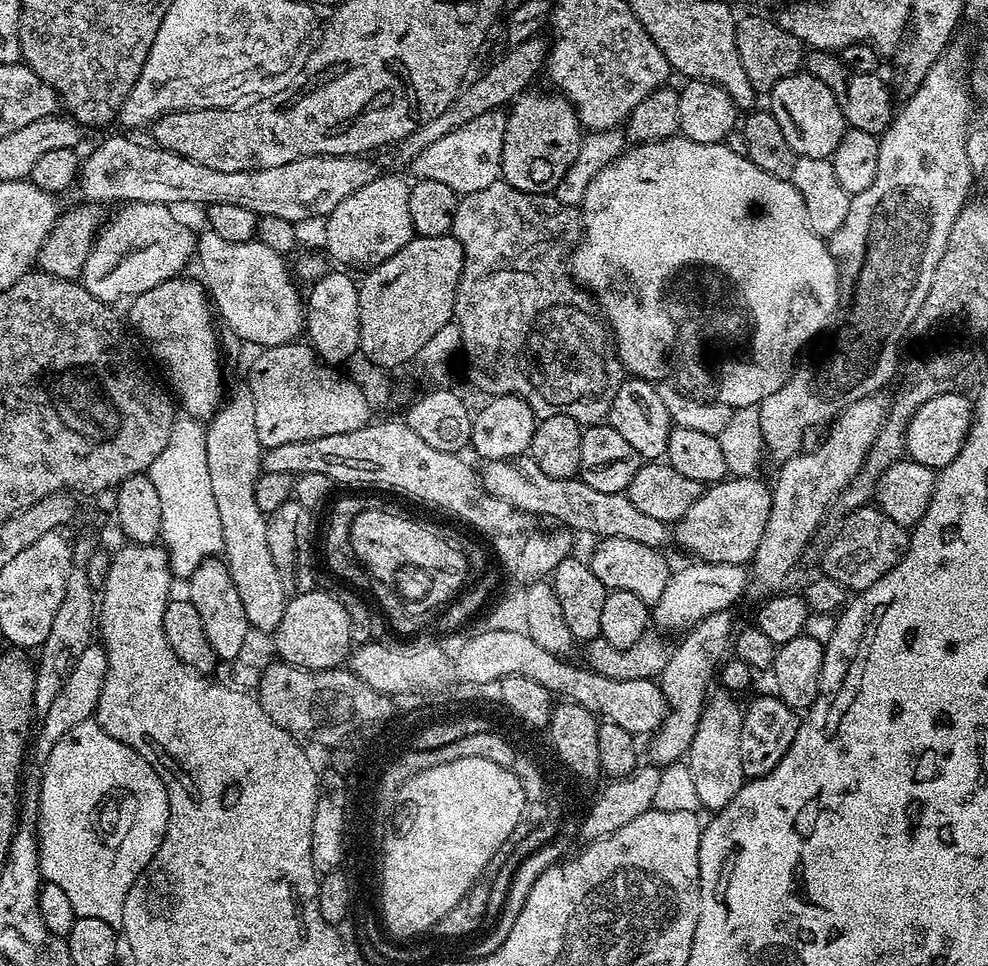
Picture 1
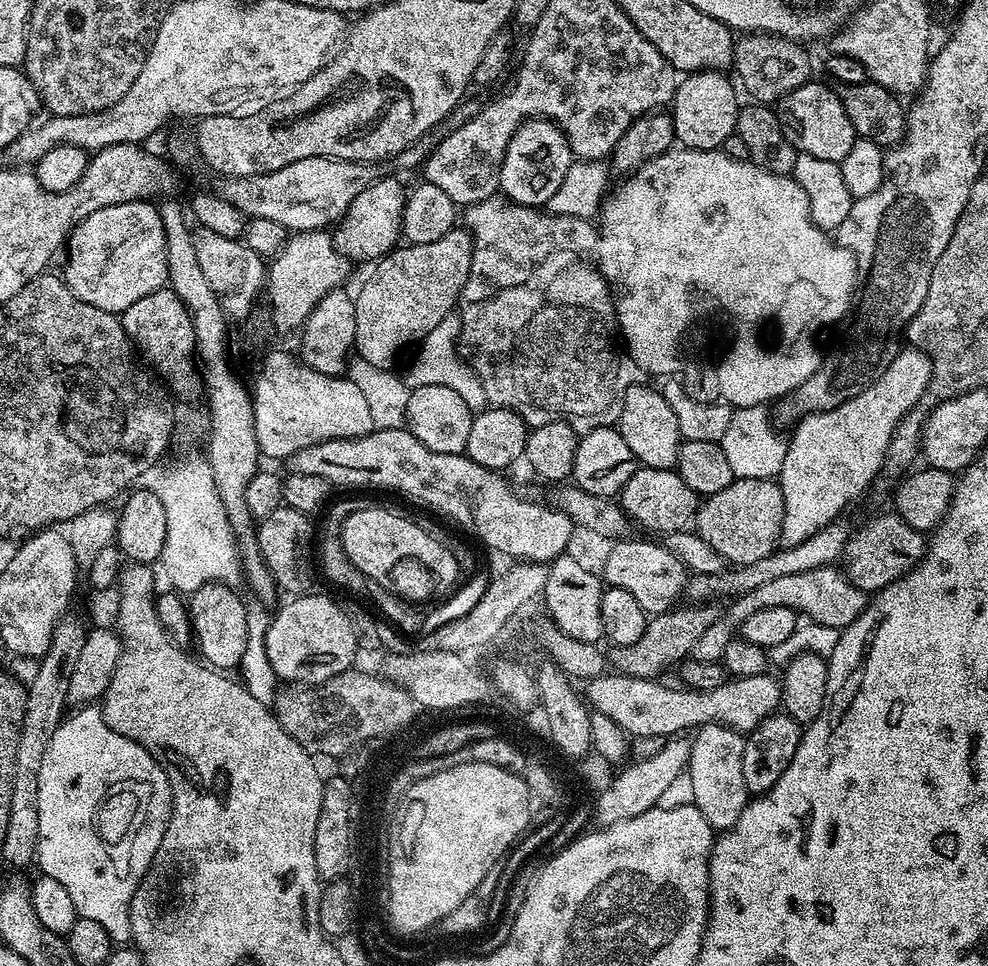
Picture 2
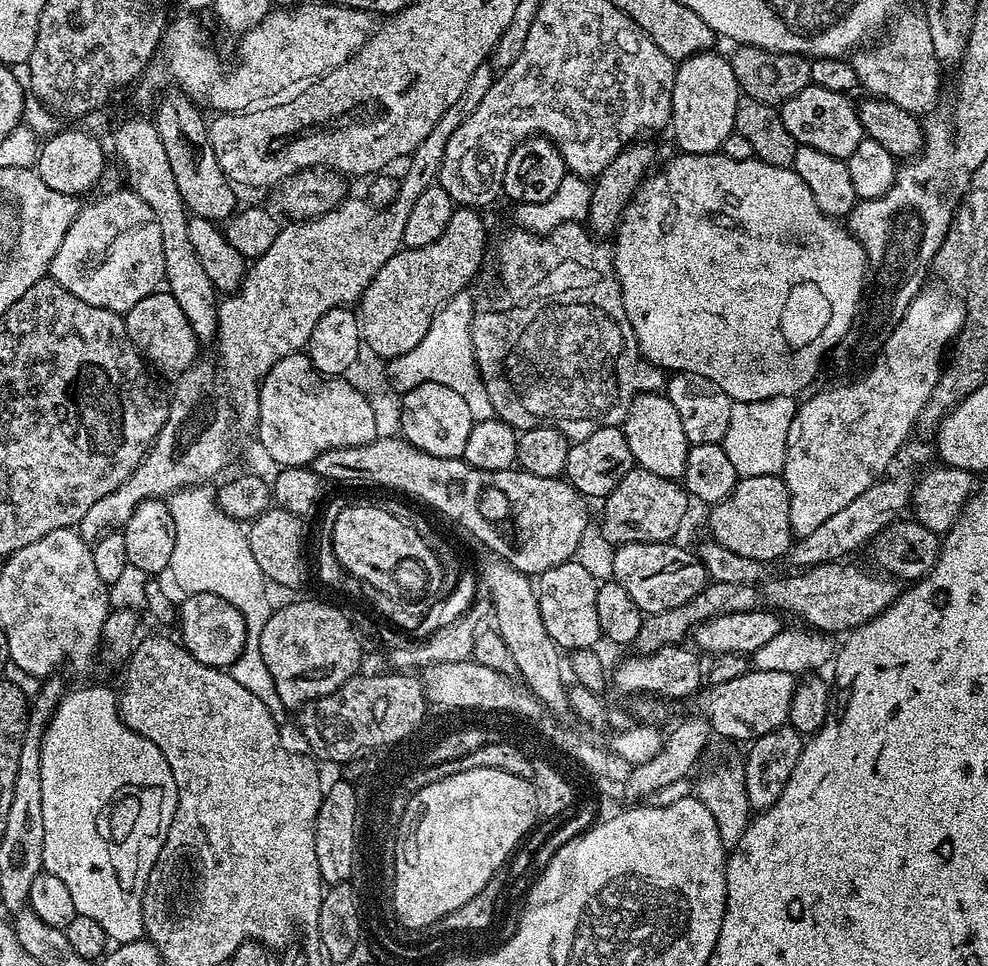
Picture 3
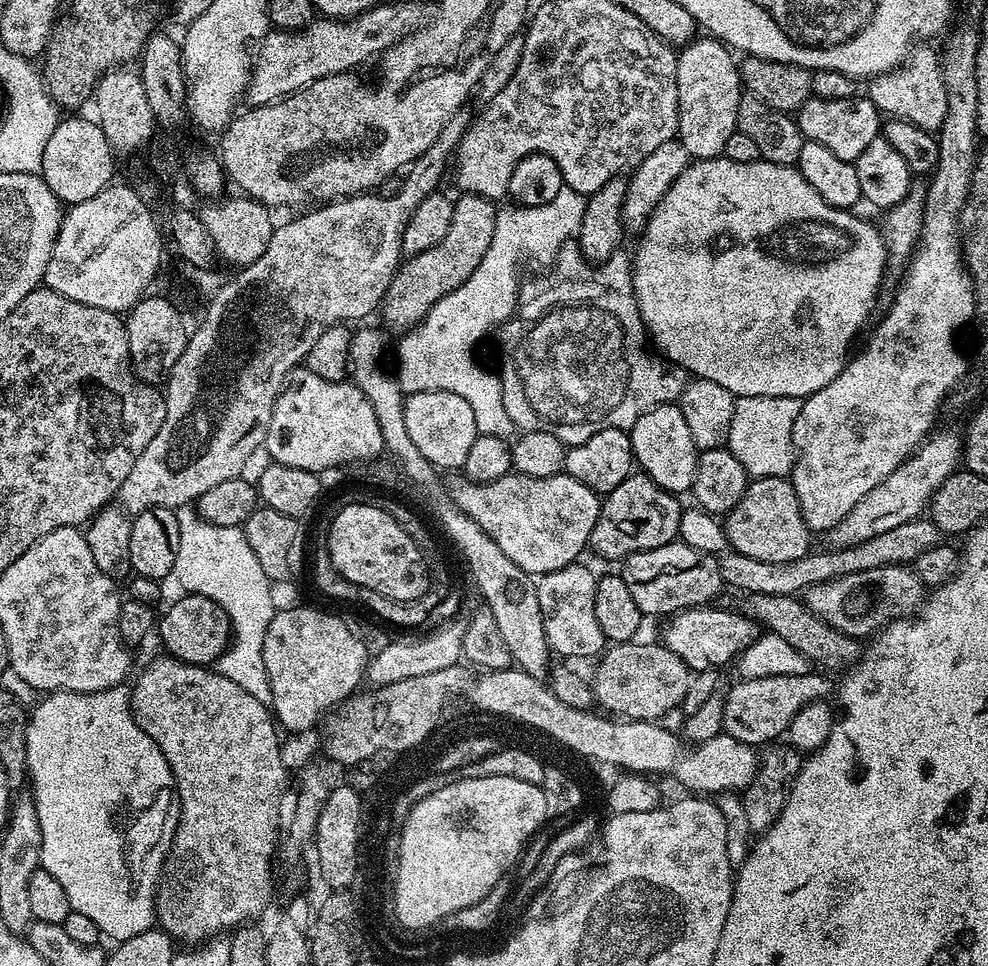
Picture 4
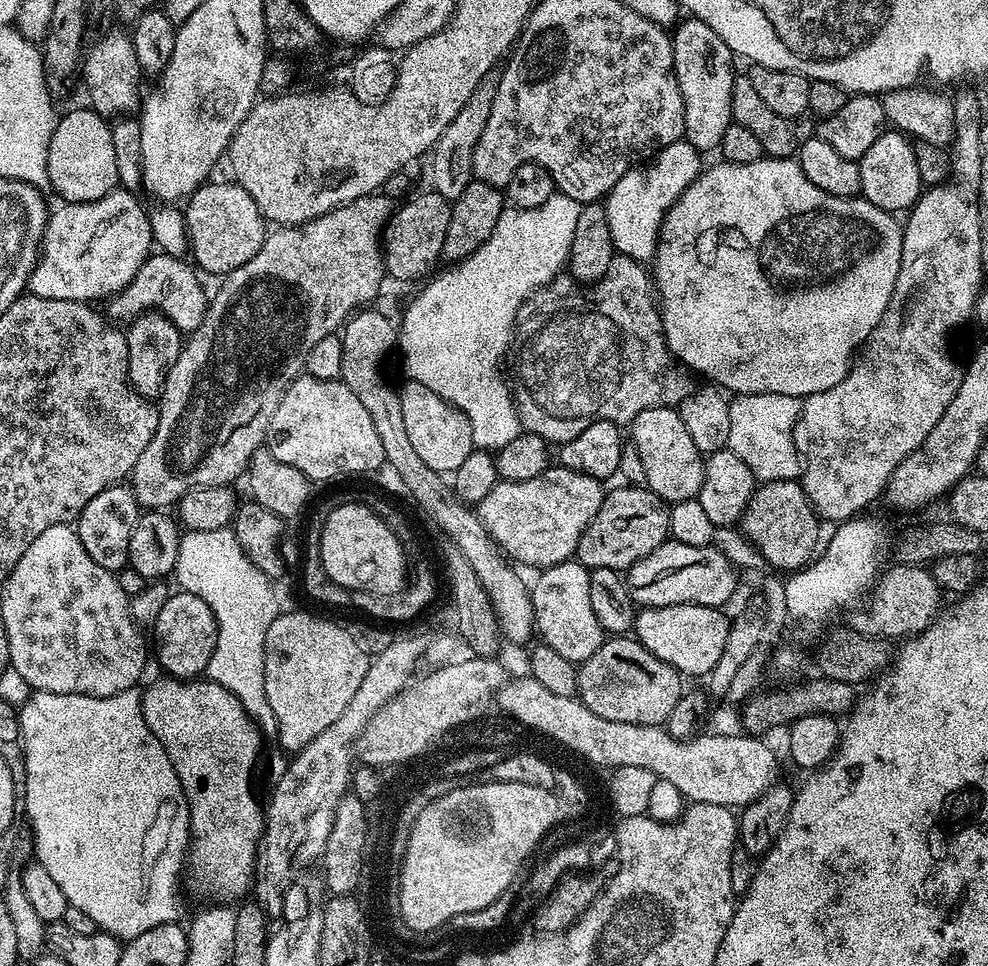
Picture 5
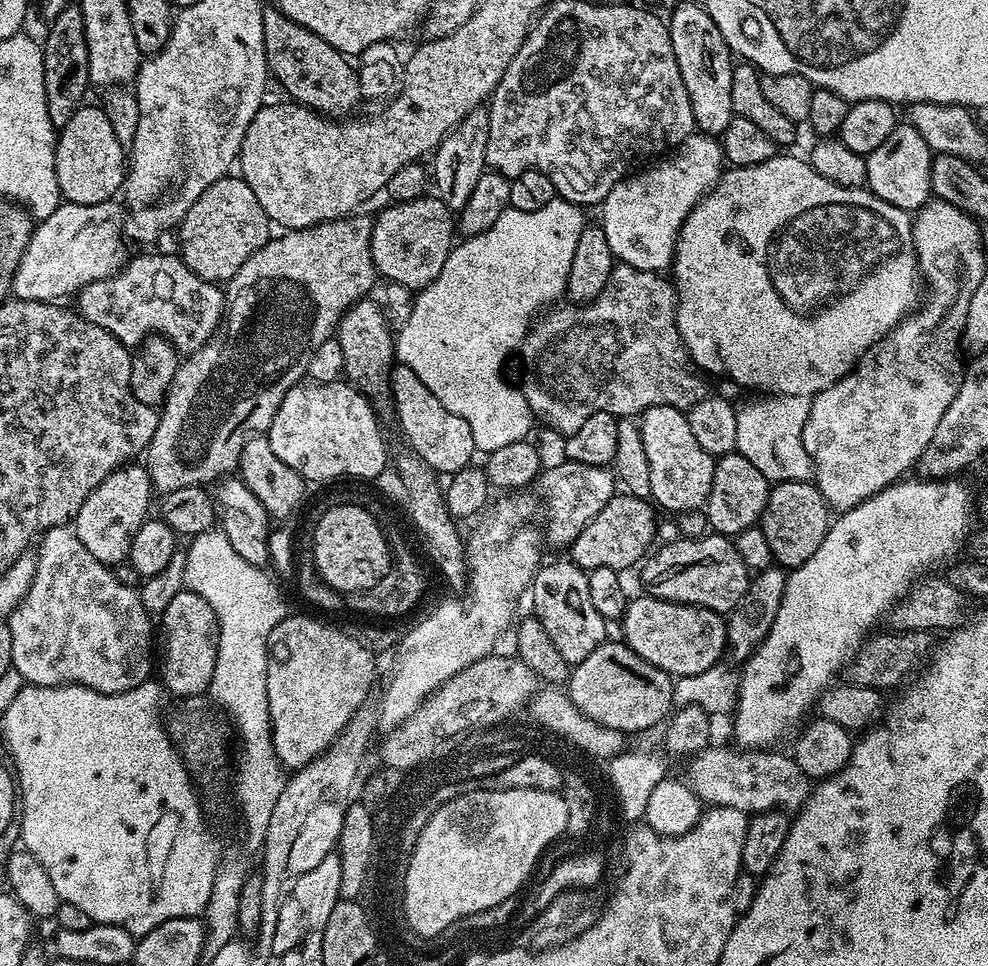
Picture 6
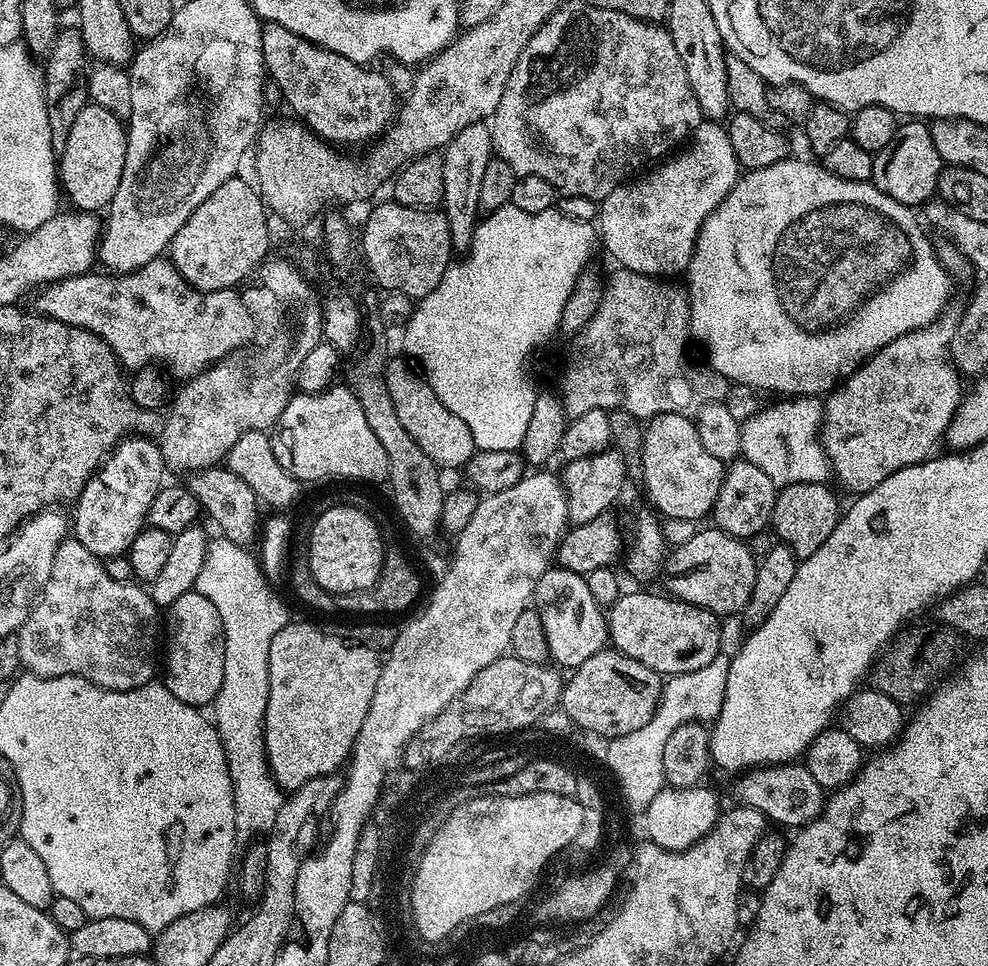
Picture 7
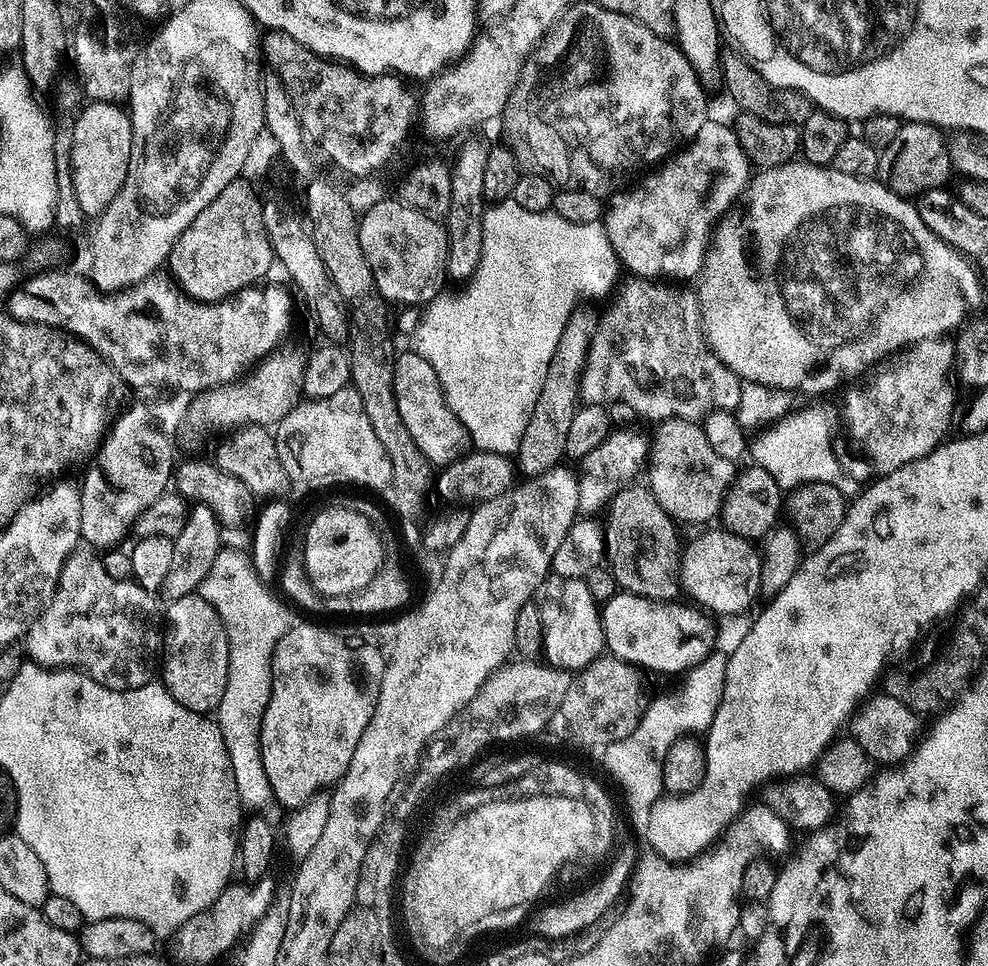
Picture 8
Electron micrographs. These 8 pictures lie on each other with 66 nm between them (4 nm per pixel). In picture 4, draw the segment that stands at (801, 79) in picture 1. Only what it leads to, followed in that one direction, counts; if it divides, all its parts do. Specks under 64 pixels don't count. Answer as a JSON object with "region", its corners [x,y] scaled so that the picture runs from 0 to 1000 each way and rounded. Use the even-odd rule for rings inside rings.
{"region":[[[869,98],[843,104],[822,99],[805,117],[804,123],[815,145],[828,147],[828,151],[836,151],[836,155],[842,156],[847,164],[863,168],[893,137],[893,118],[879,102]]]}

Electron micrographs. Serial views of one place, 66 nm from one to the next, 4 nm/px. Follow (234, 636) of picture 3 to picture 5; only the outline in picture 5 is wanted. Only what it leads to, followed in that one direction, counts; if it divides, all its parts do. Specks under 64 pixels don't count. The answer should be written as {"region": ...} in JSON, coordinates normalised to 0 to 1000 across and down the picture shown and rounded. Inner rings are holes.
{"region":[[[175,612],[170,618],[168,627],[160,635],[160,644],[156,648],[159,671],[156,675],[162,678],[162,687],[171,701],[180,704],[197,704],[205,701],[211,695],[213,677],[221,669],[221,644],[217,631],[191,613]]]}

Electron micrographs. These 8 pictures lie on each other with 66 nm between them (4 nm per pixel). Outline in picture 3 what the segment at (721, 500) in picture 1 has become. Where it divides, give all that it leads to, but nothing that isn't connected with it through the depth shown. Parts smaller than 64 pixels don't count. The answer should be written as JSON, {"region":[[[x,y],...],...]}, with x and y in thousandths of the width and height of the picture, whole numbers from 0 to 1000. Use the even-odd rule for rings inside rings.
{"region":[[[754,493],[746,496],[743,507],[734,518],[720,523],[717,534],[717,547],[721,550],[720,558],[735,565],[752,578],[761,578],[779,582],[797,577],[799,567],[804,562],[802,546],[800,545],[800,511],[796,507],[789,493]]]}

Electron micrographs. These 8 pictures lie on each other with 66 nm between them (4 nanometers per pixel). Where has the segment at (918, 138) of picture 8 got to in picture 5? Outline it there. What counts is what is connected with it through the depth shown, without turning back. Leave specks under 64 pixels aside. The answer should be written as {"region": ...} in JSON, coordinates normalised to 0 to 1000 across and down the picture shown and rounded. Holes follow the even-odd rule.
{"region":[[[897,135],[869,166],[869,202],[885,213],[904,222],[915,222],[931,204],[933,192],[924,146],[916,138]]]}

